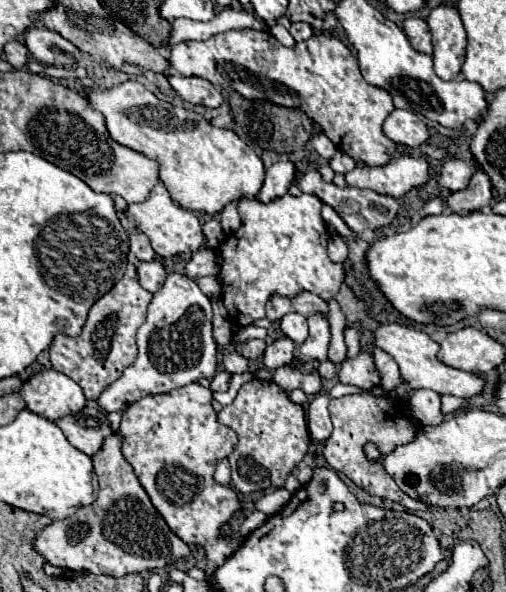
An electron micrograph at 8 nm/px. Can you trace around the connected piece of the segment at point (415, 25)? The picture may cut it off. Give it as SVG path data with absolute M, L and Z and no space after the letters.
M407 18L403 24L403 32L407 34L407 38L415 50L419 50L423 54L433 54L431 32L423 18Z

